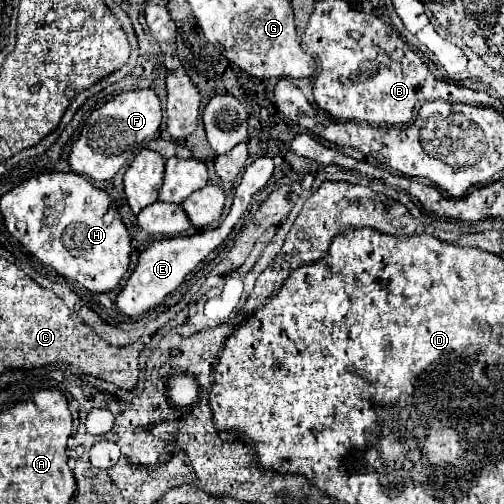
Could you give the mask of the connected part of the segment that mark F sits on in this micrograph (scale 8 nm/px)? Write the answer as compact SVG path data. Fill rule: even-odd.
M146 88L118 94L116 98L96 108L82 126L82 132L78 140L74 140L68 156L72 172L88 176L90 180L110 180L122 166L132 160L132 154L136 156L144 148L144 144L154 138L160 128L160 122L162 108L154 90Z

